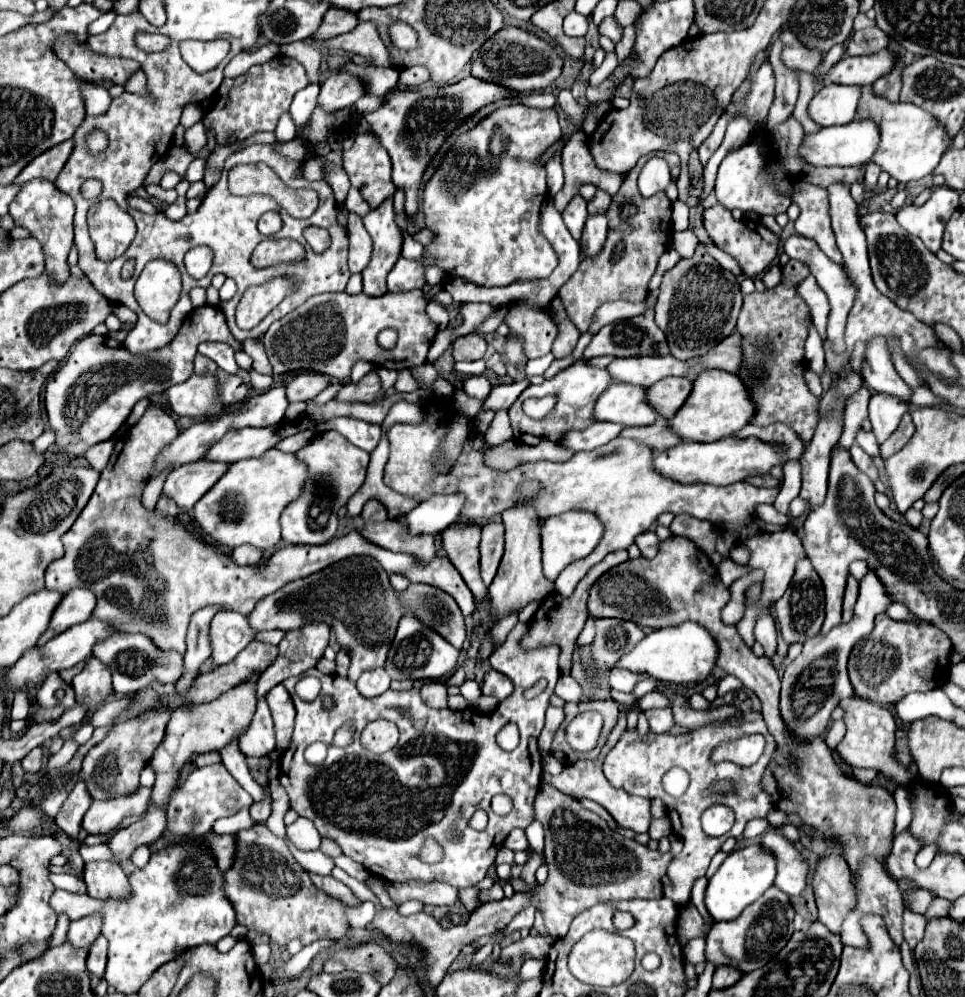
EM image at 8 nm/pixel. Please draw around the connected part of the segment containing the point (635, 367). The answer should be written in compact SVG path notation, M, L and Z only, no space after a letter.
M667 355L667 357L613 359L607 365L607 371L615 383L649 387L655 381L669 375L687 375L689 367L691 367L689 361L679 361L673 355Z

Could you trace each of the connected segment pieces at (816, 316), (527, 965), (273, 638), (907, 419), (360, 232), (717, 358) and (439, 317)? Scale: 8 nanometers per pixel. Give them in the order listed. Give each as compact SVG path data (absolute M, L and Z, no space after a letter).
M809 275L801 285L799 285L799 295L805 299L805 303L809 305L811 313L813 313L813 325L817 325L817 333L821 333L823 343L827 341L827 317L829 317L829 299L825 297L825 293L821 291L821 287L817 285L817 281L813 275Z
M527 959L521 967L521 973L519 977L525 981L525 979L533 979L533 977L541 977L545 971L545 959L537 961L537 959Z
M257 631L253 635L253 641L261 641L261 643L271 643L271 645L279 645L279 641L285 637L283 631Z
M905 413L905 417L903 417L903 421L899 423L899 429L881 445L881 457L883 457L883 461L887 461L889 459L889 455L893 455L893 453L897 453L911 437L913 437L913 433L915 433L915 425L913 425L913 419L911 419L911 415L909 413Z
M349 213L347 229L349 229L349 271L355 273L355 251L357 249L371 249L369 247L371 237L363 227L361 217L357 217L355 213Z
M739 333L729 335L725 341L715 345L709 353L703 355L705 369L723 369L727 373L737 373L741 363L741 337Z
M431 301L431 303L427 305L427 315L429 315L429 319L431 319L433 323L437 323L439 331L447 329L447 323L449 323L449 315L447 315L447 309L445 309L443 305L439 305L439 303Z

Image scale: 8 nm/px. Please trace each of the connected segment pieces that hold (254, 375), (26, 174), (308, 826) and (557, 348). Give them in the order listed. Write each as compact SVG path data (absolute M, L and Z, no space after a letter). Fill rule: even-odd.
M249 369L249 377L251 377L251 387L257 389L257 393L259 393L259 391L265 391L265 389L269 389L269 387L273 385L273 377L261 375L261 373L257 373L255 369Z
M63 141L61 145L55 145L53 149L49 149L49 153L41 153L41 157L37 157L37 161L31 161L29 165L25 165L25 169L17 175L17 185L23 185L25 181L31 181L35 177L43 177L47 181L55 181L59 171L63 169L65 161L69 159L73 151L73 141Z
M299 817L295 823L291 823L287 827L287 837L303 851L319 849L319 845L321 845L321 835L317 833L315 825L303 817Z
M555 297L551 303L549 303L549 311L551 311L551 317L559 329L557 333L557 341L553 343L553 355L555 359L561 359L561 357L567 357L571 355L571 351L575 349L577 345L577 339L581 337L581 331L575 329L573 321L569 319L565 307L563 307L563 301L559 297Z

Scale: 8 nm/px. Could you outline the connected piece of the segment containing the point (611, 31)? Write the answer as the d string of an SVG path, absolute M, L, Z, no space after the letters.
M611 15L611 17L605 17L599 25L599 33L601 35L607 35L613 43L617 43L621 37L623 37L623 27L617 23L617 19Z

